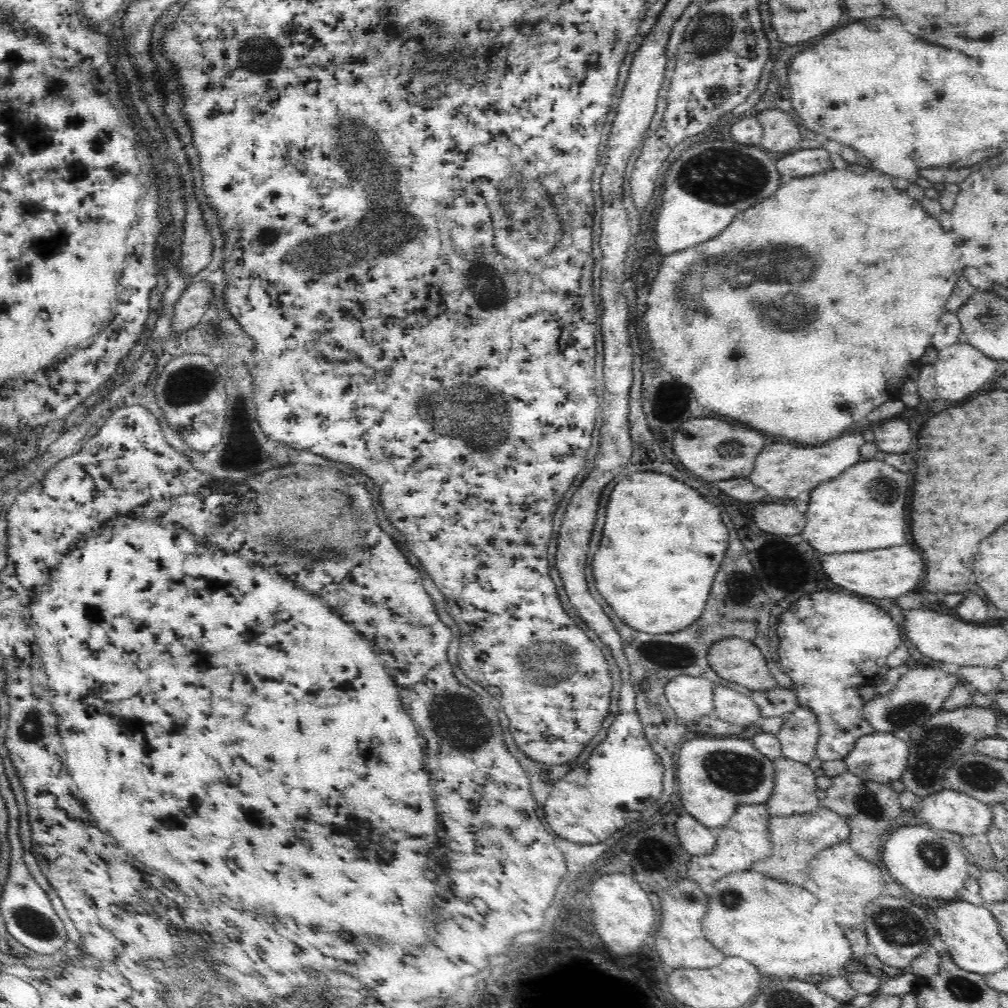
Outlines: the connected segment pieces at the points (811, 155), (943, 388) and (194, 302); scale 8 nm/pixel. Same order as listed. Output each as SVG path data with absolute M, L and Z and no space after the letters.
M825 146L791 151L776 162L780 174L788 174L792 178L810 176L833 168L830 154Z
M957 342L937 351L938 359L933 364L936 371L935 392L940 394L944 400L962 400L976 390L980 390L984 384L990 382L990 378L996 372L996 362L993 358L986 356L971 344Z
M208 281L193 282L180 297L174 308L174 318L172 318L172 330L184 333L192 327L196 327L206 312L210 298L212 297L212 287Z

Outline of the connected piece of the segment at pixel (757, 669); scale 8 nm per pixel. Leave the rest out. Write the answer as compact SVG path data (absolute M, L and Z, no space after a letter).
M719 640L710 647L707 659L718 676L750 690L767 691L778 685L760 648L748 640Z

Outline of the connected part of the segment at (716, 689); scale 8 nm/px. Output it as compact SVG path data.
M712 684L712 693L716 717L732 723L738 730L762 720L758 705L744 693L720 684Z

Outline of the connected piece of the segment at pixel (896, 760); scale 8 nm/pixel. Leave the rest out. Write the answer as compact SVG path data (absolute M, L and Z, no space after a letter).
M892 733L866 734L844 756L847 770L878 783L900 780L906 770L908 743Z

